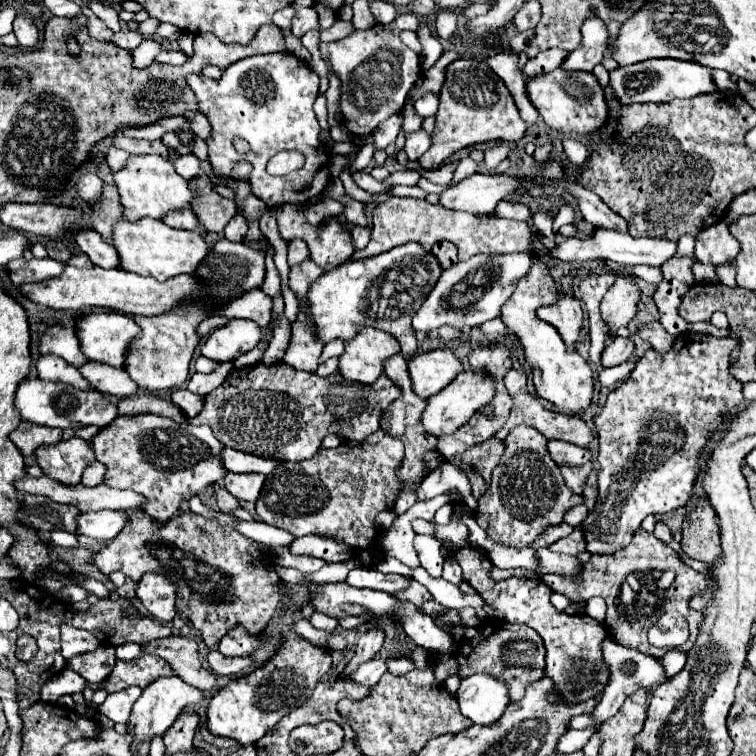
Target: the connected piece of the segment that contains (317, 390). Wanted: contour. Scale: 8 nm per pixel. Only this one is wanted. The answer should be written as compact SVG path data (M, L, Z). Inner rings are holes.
M258 362L254 366L232 370L230 376L204 398L202 412L190 418L190 424L210 426L214 436L220 438L222 444L226 444L228 448L236 448L240 452L250 452L264 458L300 462L300 460L312 458L322 446L324 436L328 434L338 434L348 440L364 440L372 432L380 430L382 414L398 396L400 396L400 388L392 384L392 380L386 374L380 376L376 384L364 386L364 384L346 380L338 370L322 378L316 372L302 372L302 370L290 368L284 362L278 362L272 366Z

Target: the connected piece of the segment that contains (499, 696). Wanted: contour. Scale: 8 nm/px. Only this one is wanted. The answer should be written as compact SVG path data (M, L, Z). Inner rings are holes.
M486 674L464 678L456 692L456 700L460 704L460 712L480 726L488 726L500 720L504 708L510 704L504 684Z

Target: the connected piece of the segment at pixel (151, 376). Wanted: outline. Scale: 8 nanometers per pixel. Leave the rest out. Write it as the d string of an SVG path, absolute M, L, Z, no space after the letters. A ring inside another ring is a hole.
M182 304L180 308L174 308L172 312L154 318L134 316L134 320L142 328L142 334L136 340L132 340L132 348L128 348L128 360L124 364L124 370L144 392L160 392L182 386L188 378L188 366L194 348L200 342L200 336L196 336L194 330L204 318L204 308L194 304Z

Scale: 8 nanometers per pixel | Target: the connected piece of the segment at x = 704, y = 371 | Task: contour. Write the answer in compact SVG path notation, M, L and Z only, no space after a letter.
M684 332L664 354L650 348L636 360L636 368L628 380L608 394L602 412L594 416L600 440L598 502L582 524L590 554L612 554L626 548L648 514L658 516L674 512L694 498L692 490L700 474L700 458L706 442L724 426L726 412L736 414L744 402L742 384L728 372L730 352L740 344L738 338L722 340L710 334Z

